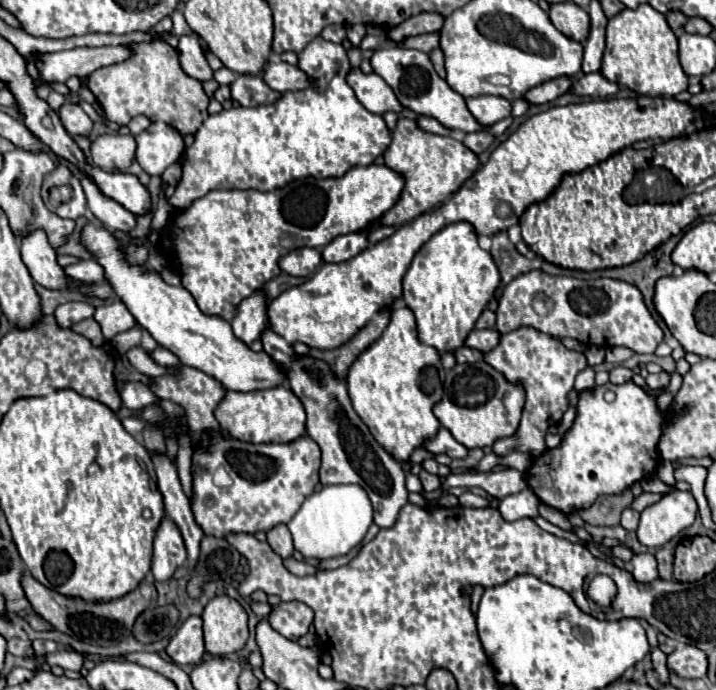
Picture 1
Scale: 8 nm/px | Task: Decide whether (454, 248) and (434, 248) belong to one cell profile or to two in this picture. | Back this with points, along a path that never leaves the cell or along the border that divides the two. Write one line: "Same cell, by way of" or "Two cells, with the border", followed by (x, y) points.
Same cell, by way of (444, 247)

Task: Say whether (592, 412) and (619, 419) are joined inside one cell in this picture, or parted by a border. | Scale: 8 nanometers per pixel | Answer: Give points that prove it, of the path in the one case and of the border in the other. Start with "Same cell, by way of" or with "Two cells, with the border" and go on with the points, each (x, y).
Same cell, by way of (605, 416)

